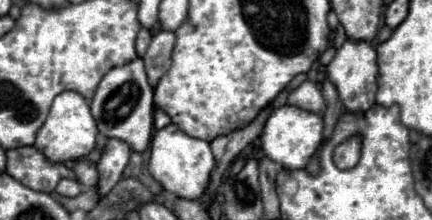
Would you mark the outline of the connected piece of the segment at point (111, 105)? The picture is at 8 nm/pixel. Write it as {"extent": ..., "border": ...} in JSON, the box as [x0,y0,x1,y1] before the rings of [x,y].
{"extent":[90,57,154,151],"border":[[[140,57],[122,67],[110,69],[102,77],[90,107],[92,107],[92,117],[96,119],[98,131],[104,137],[122,139],[134,151],[148,149],[150,137],[154,133],[154,101],[152,101],[152,87],[148,85],[144,63]]]}

